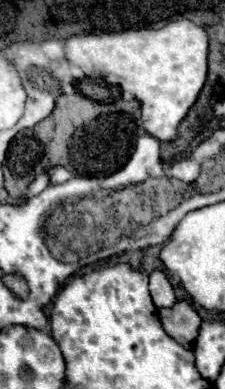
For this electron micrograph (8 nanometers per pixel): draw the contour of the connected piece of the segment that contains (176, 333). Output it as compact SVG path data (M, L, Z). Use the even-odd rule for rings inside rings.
M178 299L170 309L158 309L158 313L160 313L160 321L166 333L172 339L176 339L180 345L192 347L198 335L198 327L202 323L196 309L188 301Z

